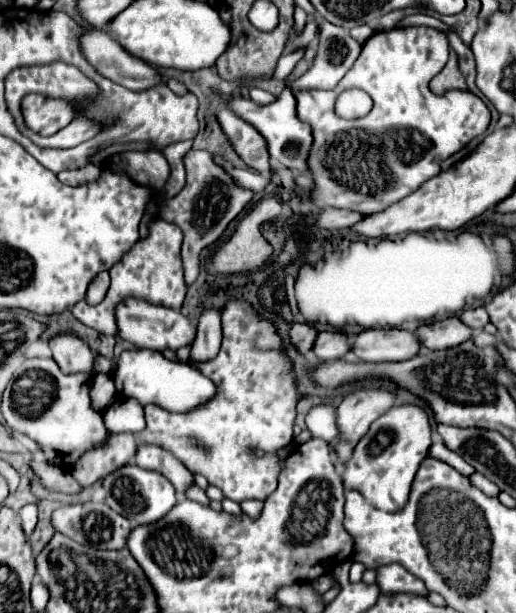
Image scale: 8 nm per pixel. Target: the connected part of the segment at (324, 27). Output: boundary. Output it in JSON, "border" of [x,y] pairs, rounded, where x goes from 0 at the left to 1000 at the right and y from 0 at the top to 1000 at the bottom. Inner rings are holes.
{"border":[[[636,34],[616,38],[616,86],[609,106],[566,135],[566,148],[647,145],[686,106],[702,73],[678,54]]]}

